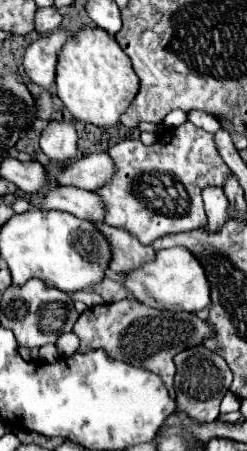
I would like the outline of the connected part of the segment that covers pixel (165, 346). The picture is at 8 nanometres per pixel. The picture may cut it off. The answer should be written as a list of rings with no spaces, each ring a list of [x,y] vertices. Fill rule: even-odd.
[[[126,298],[114,304],[102,304],[86,310],[84,314],[80,314],[72,332],[80,338],[80,348],[78,348],[80,354],[102,348],[114,360],[130,362],[132,366],[158,374],[168,394],[174,398],[176,396],[172,388],[174,372],[176,372],[172,362],[174,356],[186,348],[202,344],[202,340],[212,334],[212,328],[204,320],[200,320],[196,314],[156,310],[140,304],[138,300]]]

